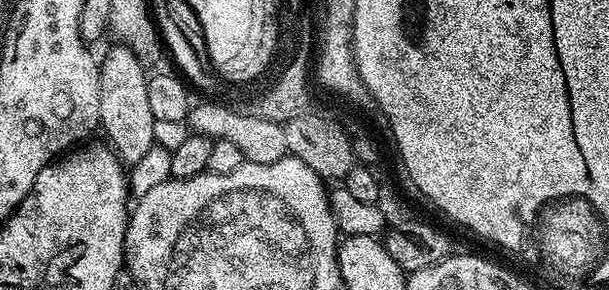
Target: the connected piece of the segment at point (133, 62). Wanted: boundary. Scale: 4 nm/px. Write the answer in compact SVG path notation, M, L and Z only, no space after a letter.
M112 45L100 65L100 127L107 146L116 152L121 163L137 163L157 142L158 124L150 113L150 96L146 94L148 75L145 64L135 53L123 45Z

